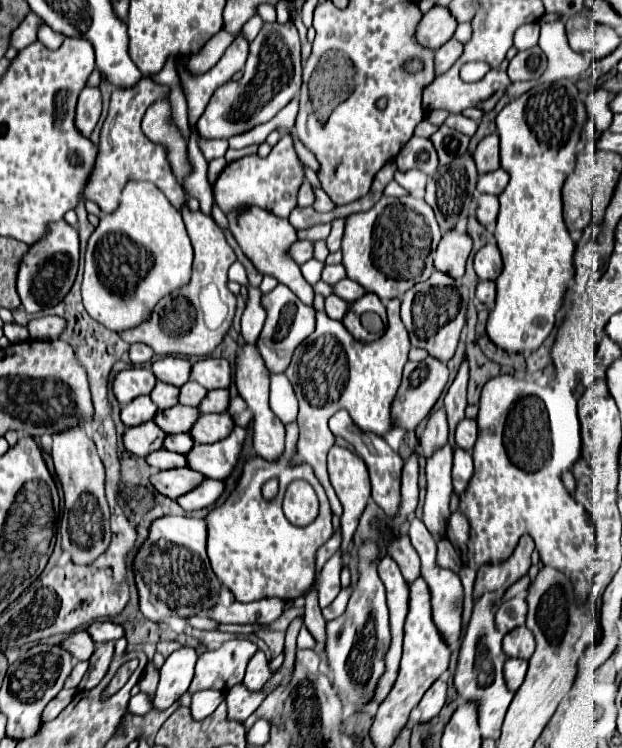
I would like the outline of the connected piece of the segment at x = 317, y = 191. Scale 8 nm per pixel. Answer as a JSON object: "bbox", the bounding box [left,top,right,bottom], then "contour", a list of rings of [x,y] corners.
{"bbox":[312,183,334,211],"contour":[[[312,183],[312,189],[314,189],[314,209],[316,211],[332,211],[334,209],[334,203],[330,201],[330,197],[320,189],[320,185],[316,185],[316,183]]]}

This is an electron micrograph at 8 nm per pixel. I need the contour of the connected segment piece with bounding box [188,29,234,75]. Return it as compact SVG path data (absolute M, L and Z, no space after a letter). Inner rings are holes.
M220 31L218 35L214 35L208 43L206 43L206 47L202 47L202 51L198 53L198 55L192 55L190 57L190 61L188 61L188 71L190 71L190 75L202 75L202 73L206 73L208 69L212 69L218 61L220 61L220 57L222 57L222 53L228 49L228 45L234 41L234 35L230 35L228 31Z

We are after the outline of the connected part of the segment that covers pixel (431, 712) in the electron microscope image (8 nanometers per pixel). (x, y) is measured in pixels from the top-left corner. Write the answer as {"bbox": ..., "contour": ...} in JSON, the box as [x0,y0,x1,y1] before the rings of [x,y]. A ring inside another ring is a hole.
{"bbox":[418,673,448,723],"contour":[[[448,673],[442,675],[434,683],[434,687],[430,687],[426,691],[426,695],[422,697],[422,701],[418,705],[418,709],[420,709],[420,721],[418,723],[430,723],[440,713],[440,709],[444,707],[444,703],[446,703],[446,677],[448,677]]]}

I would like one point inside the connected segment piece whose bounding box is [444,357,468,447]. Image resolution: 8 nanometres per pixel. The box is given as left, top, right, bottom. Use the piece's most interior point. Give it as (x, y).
(455, 401)

